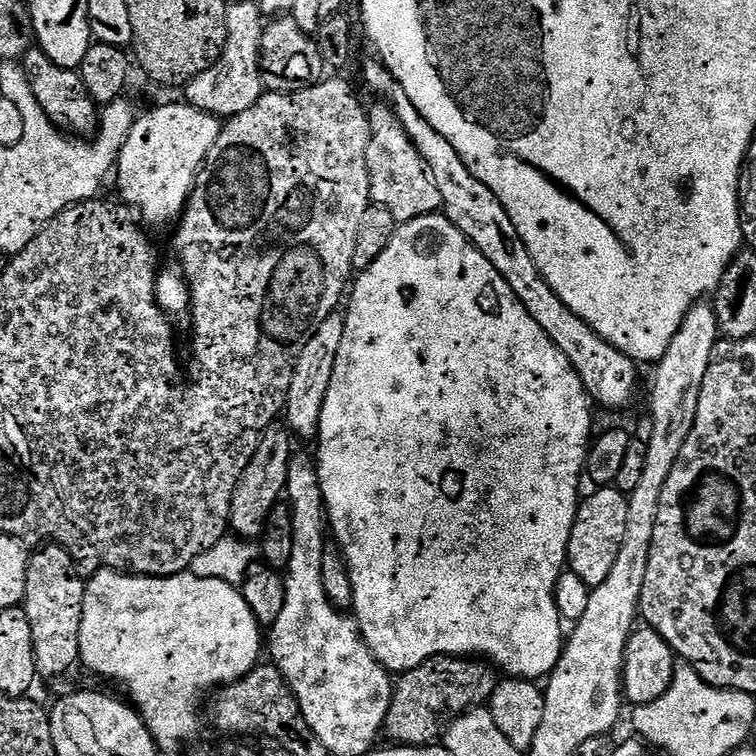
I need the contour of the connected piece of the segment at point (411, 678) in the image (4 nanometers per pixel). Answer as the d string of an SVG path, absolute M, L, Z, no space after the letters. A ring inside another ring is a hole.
M435 656L422 666L414 666L414 670L399 673L395 677L392 690L392 701L390 710L384 719L384 728L416 728L415 747L431 748L441 739L442 724L440 726L440 716L447 712L451 714L468 713L473 708L487 705L492 699L494 690L498 683L498 672L491 663L480 658L465 658L462 656Z

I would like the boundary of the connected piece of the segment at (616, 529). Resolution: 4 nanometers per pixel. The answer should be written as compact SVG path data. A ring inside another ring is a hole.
M614 486L597 487L593 496L585 495L576 509L576 521L570 530L567 567L590 589L602 586L614 562L618 562L618 550L626 540L626 518L629 497Z

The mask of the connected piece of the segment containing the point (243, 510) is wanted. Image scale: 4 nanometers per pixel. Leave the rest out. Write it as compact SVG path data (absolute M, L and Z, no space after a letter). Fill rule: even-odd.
M283 423L272 424L262 434L262 442L258 442L258 450L254 450L250 466L242 470L228 519L231 531L241 540L259 541L270 514L281 503L283 496L280 495L288 488L288 471L292 468L292 442L294 443L294 436Z

